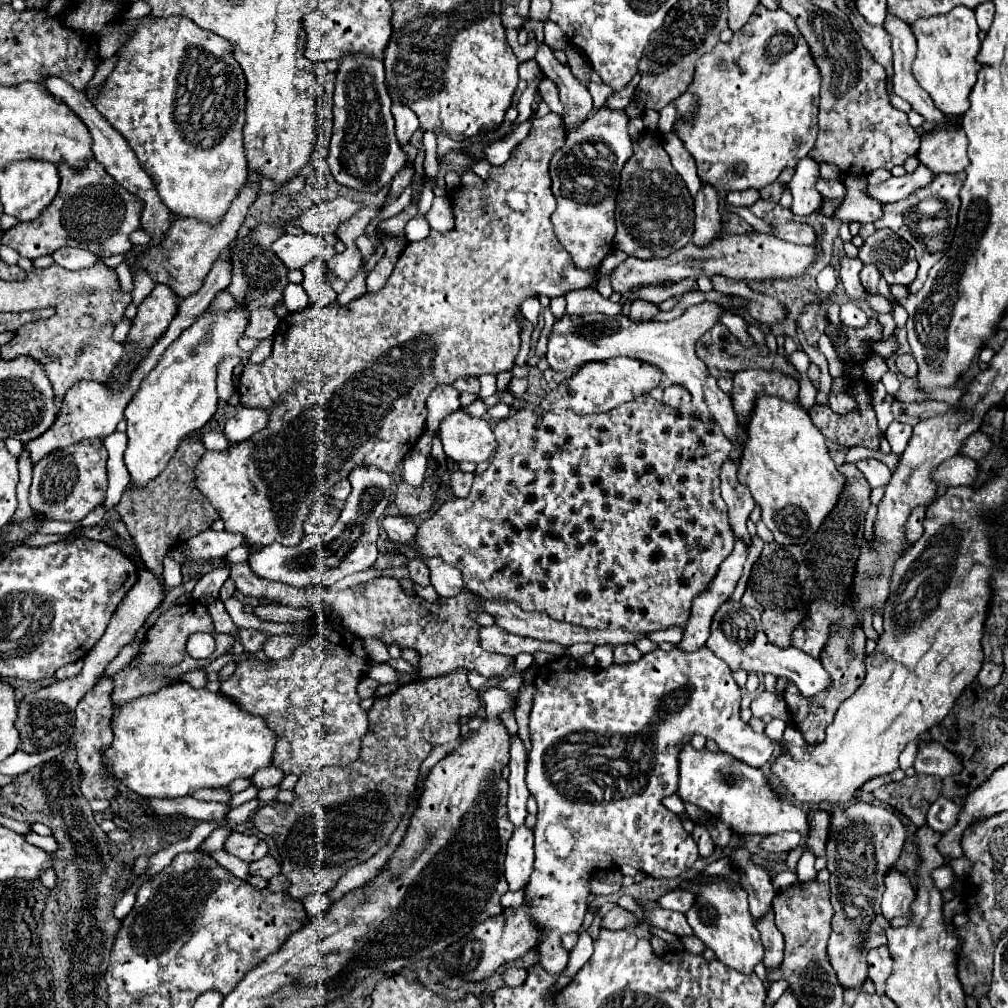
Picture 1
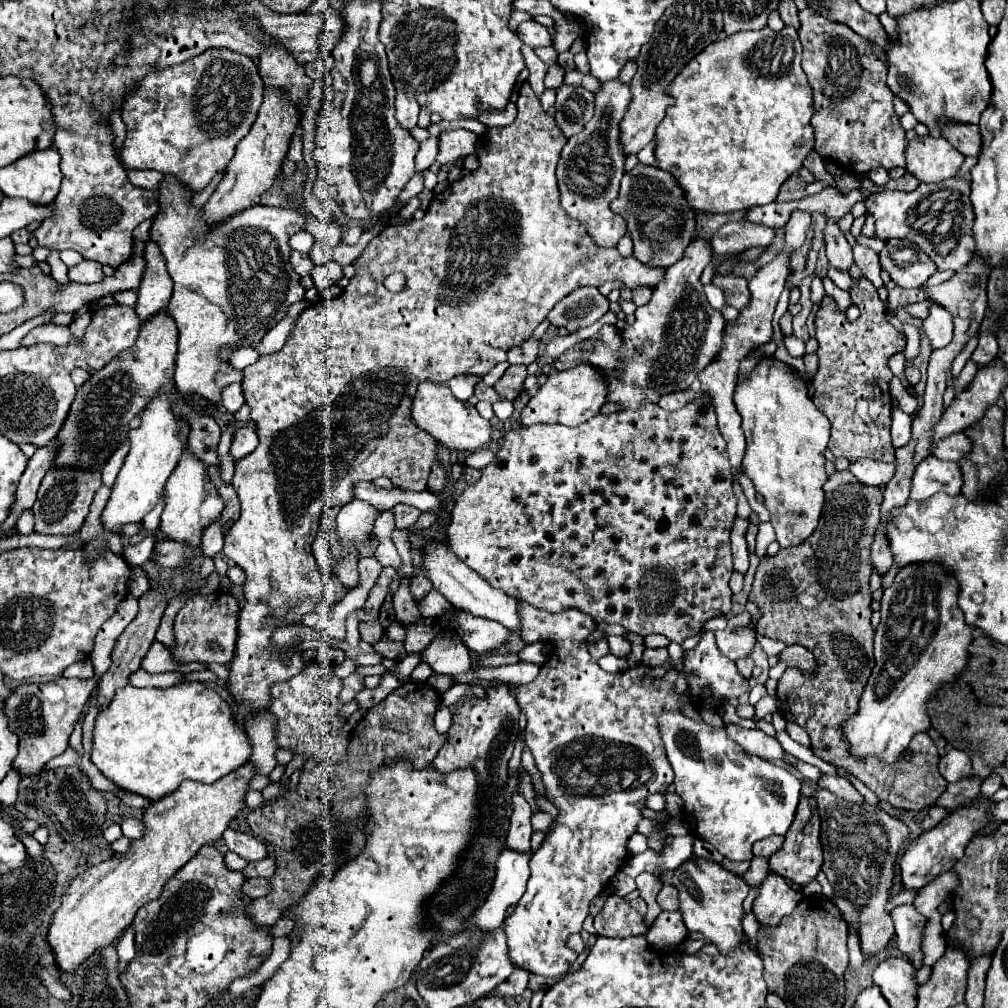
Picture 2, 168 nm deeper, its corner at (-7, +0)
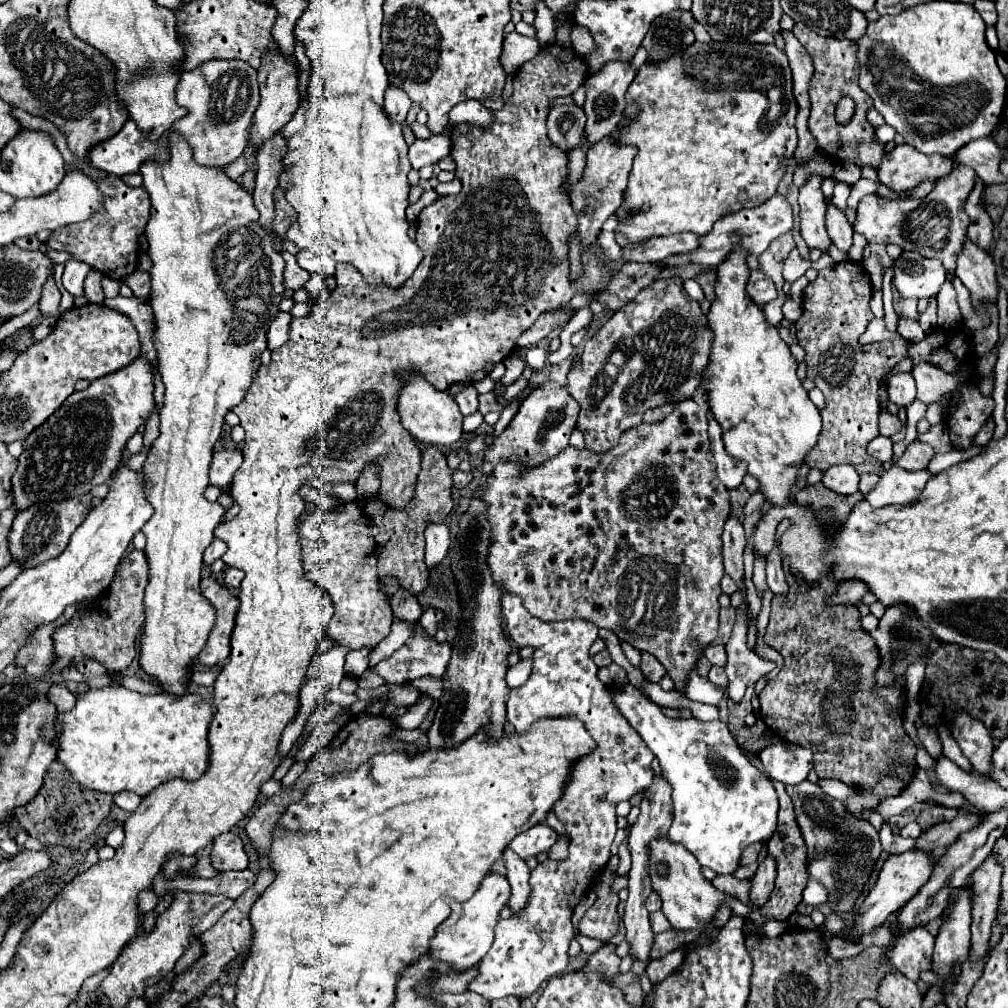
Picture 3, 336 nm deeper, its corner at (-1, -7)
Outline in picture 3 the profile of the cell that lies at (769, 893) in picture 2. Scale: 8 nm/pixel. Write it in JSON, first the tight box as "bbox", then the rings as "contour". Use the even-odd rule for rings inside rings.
{"bbox":[750,856,776,906],"contour":[[[766,856],[762,864],[758,864],[758,870],[752,878],[752,890],[750,890],[750,900],[754,906],[762,906],[768,900],[768,894],[774,888],[776,880],[776,862],[772,856]]]}

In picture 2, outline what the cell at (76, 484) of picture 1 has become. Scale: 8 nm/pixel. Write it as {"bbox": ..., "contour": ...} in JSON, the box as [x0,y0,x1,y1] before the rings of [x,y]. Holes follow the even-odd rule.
{"bbox":[34,467,102,535],"contour":[[[58,467],[50,469],[46,477],[42,479],[42,485],[38,489],[38,499],[34,503],[34,515],[36,515],[36,533],[44,535],[72,535],[80,529],[82,521],[86,519],[92,499],[96,491],[102,485],[100,471],[82,471],[78,467]]]}

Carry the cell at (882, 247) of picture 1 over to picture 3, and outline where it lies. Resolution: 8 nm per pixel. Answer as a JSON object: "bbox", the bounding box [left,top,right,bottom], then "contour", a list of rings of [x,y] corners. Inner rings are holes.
{"bbox":[894,252,946,298],"contour":[[[902,252],[902,256],[896,260],[896,268],[894,268],[894,284],[898,288],[898,292],[904,298],[930,298],[936,296],[940,292],[940,286],[944,284],[946,278],[946,268],[942,266],[940,260],[934,258],[924,258],[922,254],[916,252]]]}

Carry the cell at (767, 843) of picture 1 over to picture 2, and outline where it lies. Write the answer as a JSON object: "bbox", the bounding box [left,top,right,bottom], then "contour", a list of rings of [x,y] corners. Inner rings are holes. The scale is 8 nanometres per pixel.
{"bbox":[754,835,784,857],"contour":[[[774,835],[774,837],[766,837],[758,843],[754,843],[754,855],[756,857],[770,857],[772,853],[776,853],[784,843],[784,837],[780,835]]]}

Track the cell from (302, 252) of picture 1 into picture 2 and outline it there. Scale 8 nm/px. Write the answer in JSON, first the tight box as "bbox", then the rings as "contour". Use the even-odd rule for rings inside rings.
{"bbox":[290,251,315,277],"contour":[[[292,251],[290,263],[292,263],[294,271],[296,271],[301,277],[309,276],[312,269],[315,267],[312,259],[310,259],[306,253],[300,253],[300,251]]]}

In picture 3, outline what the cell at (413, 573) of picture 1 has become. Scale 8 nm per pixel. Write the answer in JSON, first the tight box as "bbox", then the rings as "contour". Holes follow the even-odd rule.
{"bbox":[390,590,422,622],"contour":[[[396,590],[394,596],[390,598],[390,606],[392,606],[392,614],[394,618],[402,620],[402,622],[418,622],[422,616],[422,606],[418,604],[418,600],[408,594],[406,590]]]}

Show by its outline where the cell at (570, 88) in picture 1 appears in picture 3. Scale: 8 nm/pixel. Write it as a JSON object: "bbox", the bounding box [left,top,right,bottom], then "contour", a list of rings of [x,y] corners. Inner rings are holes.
{"bbox":[548,104,586,152],"contour":[[[556,104],[552,106],[548,116],[548,136],[558,148],[570,152],[584,144],[584,124],[586,124],[586,114],[580,106]]]}

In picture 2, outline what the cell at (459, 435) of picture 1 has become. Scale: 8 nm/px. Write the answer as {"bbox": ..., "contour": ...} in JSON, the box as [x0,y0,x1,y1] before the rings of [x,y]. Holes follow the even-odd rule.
{"bbox":[412,381,492,451],"contour":[[[428,381],[420,383],[412,405],[412,419],[438,443],[452,451],[478,451],[492,441],[490,421],[484,419],[470,403],[456,399],[446,385],[434,385]]]}

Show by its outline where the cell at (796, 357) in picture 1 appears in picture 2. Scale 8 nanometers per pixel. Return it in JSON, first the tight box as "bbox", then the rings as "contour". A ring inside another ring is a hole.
{"bbox":[784,335,806,357],"contour":[[[790,335],[790,337],[784,337],[784,345],[788,347],[788,353],[790,353],[792,357],[804,357],[804,355],[806,355],[804,341],[796,339],[794,335]]]}

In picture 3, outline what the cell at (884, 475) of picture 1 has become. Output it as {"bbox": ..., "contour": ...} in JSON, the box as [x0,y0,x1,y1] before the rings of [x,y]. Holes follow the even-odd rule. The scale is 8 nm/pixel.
{"bbox":[822,464,860,494],"contour":[[[836,464],[830,466],[824,474],[822,474],[822,484],[838,494],[854,494],[858,492],[858,480],[860,476],[856,474],[856,470],[852,470],[852,466],[848,464]]]}

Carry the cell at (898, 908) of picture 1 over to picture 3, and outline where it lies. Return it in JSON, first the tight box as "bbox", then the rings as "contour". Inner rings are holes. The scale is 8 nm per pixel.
{"bbox":[890,926,934,982],"contour":[[[920,926],[896,940],[896,946],[890,950],[890,962],[898,972],[916,982],[920,972],[932,970],[932,950],[934,936]]]}

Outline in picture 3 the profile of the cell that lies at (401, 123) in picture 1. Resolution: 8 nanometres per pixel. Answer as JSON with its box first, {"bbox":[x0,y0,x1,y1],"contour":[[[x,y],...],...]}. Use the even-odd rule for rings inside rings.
{"bbox":[384,84,412,122],"contour":[[[394,84],[388,86],[388,90],[386,90],[386,94],[384,94],[384,110],[386,110],[386,114],[388,114],[392,120],[404,122],[410,104],[412,104],[412,102],[410,102],[408,94],[404,94],[402,88],[398,88],[398,86],[394,86]]]}

